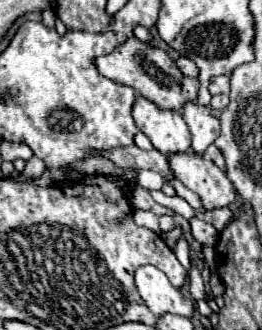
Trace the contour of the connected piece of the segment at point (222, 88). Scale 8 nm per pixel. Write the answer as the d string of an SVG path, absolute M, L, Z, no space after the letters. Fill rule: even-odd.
M217 75L209 83L209 93L219 95L219 93L229 93L229 77L227 75Z

